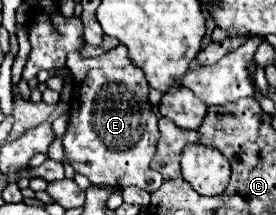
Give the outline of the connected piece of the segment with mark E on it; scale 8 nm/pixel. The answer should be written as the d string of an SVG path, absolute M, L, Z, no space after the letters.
M118 44L96 58L84 58L82 54L68 56L66 66L74 76L74 98L70 100L70 122L62 140L64 160L72 164L76 174L86 176L92 184L114 188L138 186L150 194L156 192L162 184L162 176L150 168L150 160L156 154L160 138L158 120L154 112L142 114L132 106L150 102L146 78L140 68L130 64L126 46Z

